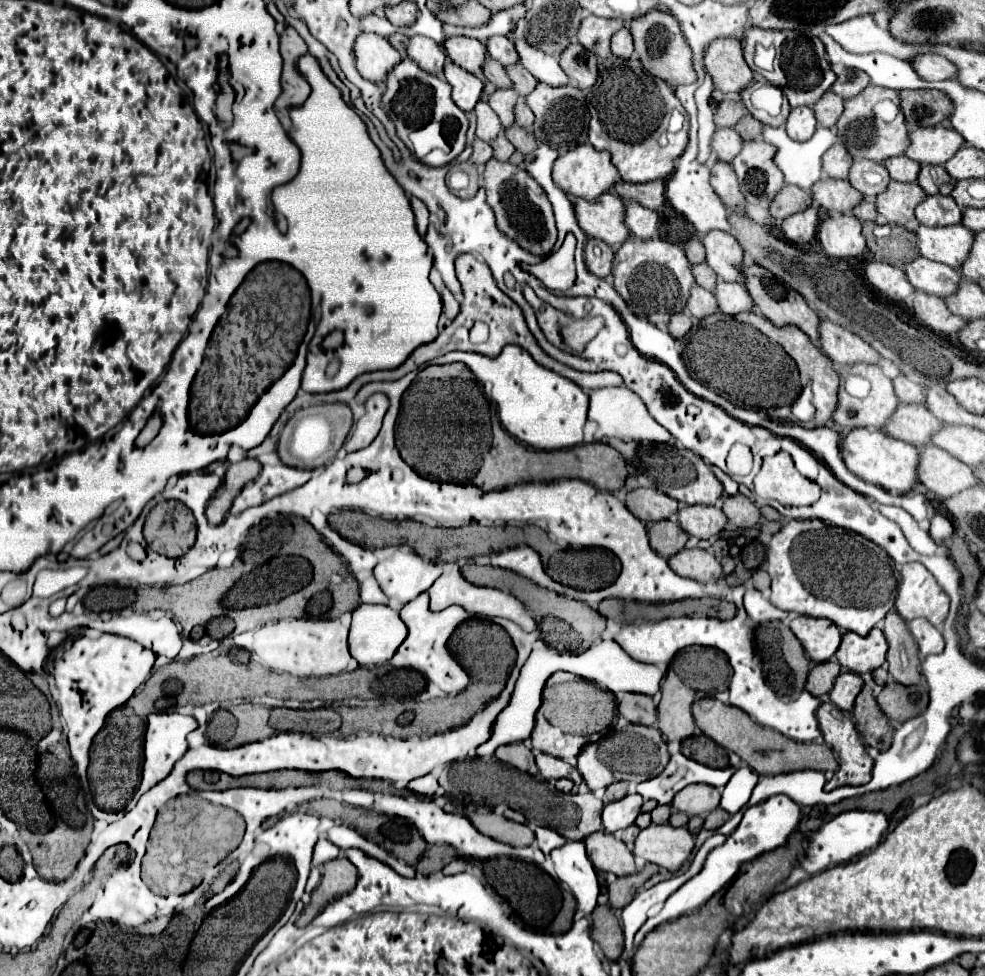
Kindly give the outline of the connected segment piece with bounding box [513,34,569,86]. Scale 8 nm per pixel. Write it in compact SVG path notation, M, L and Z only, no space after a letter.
M513 36L513 44L515 50L519 52L519 62L539 80L545 82L549 86L563 86L569 82L569 78L565 78L565 72L561 70L559 62L555 56L531 46L525 36Z

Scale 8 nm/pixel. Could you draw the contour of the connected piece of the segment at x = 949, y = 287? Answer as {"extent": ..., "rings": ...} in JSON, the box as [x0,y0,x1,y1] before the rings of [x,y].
{"extent":[903,256,959,298],"rings":[[[919,256],[913,262],[907,262],[903,266],[903,270],[915,290],[923,290],[927,294],[935,294],[941,298],[949,296],[949,294],[953,294],[953,290],[957,290],[959,274],[951,266],[945,266],[945,264]]]}

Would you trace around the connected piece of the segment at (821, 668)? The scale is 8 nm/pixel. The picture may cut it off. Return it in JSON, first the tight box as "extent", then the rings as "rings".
{"extent":[807,658,841,696],"rings":[[[831,658],[829,662],[823,662],[823,664],[817,664],[809,676],[807,676],[807,690],[813,694],[813,696],[823,696],[823,694],[829,694],[831,688],[833,688],[833,682],[835,678],[841,674],[841,664]]]}

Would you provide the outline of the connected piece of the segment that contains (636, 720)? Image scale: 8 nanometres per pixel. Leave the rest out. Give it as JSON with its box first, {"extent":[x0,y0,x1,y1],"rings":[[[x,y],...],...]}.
{"extent":[617,694,657,726],"rings":[[[623,694],[617,706],[619,714],[631,722],[631,724],[643,724],[643,726],[653,726],[657,722],[655,714],[655,704],[649,696],[641,694]]]}

